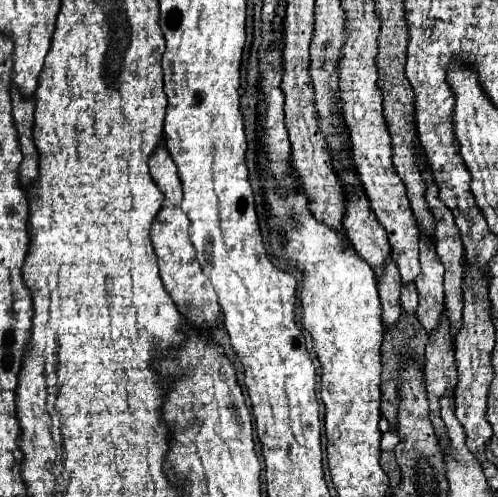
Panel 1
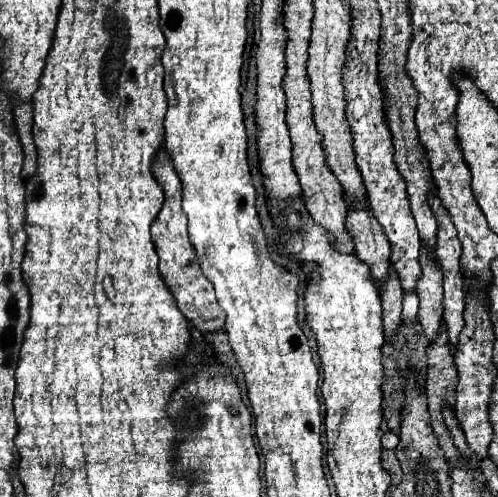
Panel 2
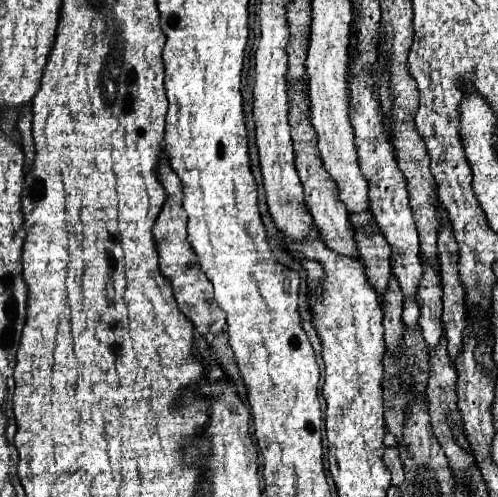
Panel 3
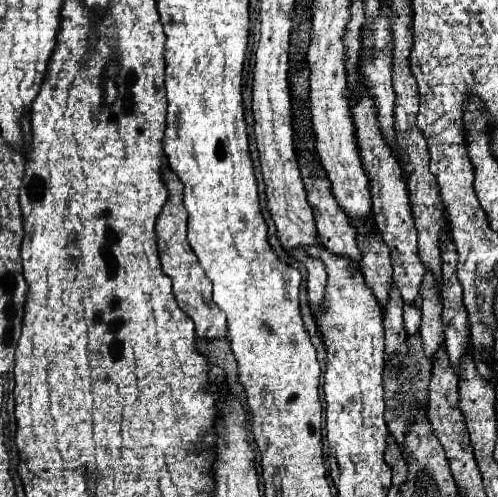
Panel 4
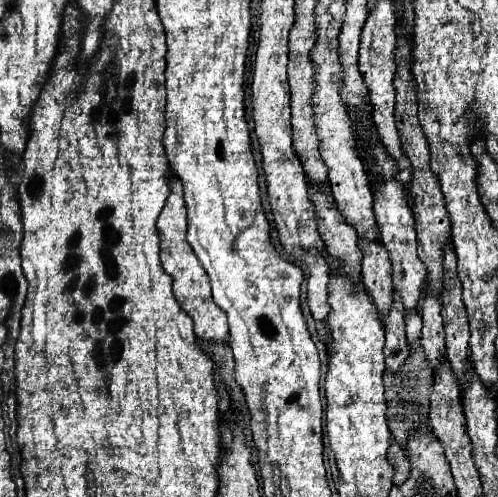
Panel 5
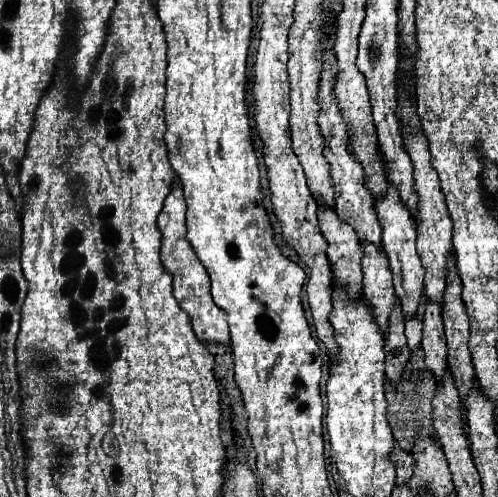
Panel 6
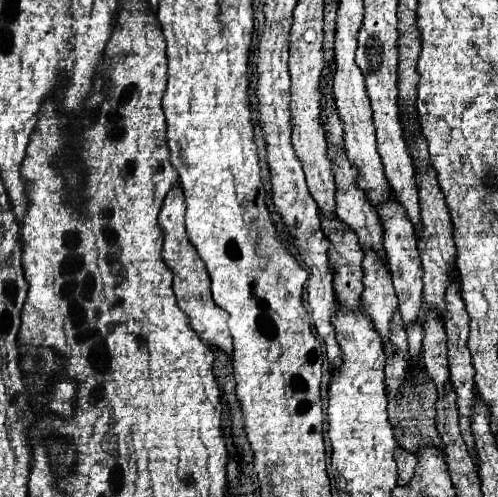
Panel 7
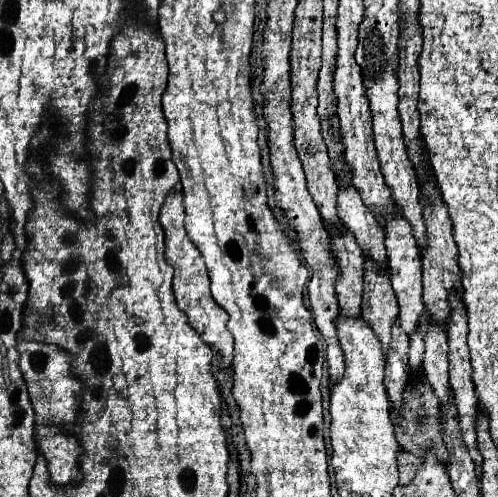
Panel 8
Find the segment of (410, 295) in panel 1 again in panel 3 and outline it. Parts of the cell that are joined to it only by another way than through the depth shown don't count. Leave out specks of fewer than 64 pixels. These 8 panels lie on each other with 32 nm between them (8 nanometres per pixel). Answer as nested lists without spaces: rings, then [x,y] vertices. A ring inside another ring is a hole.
[[[404,300],[404,314],[402,314],[402,320],[406,326],[412,326],[412,324],[418,324],[420,320],[420,310],[418,310],[418,304],[416,300]]]

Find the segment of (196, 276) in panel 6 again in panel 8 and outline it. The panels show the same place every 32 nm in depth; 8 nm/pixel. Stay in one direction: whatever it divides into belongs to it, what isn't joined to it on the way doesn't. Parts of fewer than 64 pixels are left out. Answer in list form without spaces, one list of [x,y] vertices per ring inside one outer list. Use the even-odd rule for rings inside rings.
[[[172,190],[160,210],[160,224],[164,228],[166,234],[166,262],[174,268],[174,296],[176,296],[176,304],[178,308],[188,316],[190,326],[202,336],[202,340],[216,352],[220,354],[220,362],[222,368],[228,368],[232,364],[232,356],[234,356],[234,340],[232,334],[226,328],[228,322],[228,314],[224,312],[224,308],[220,308],[210,294],[210,280],[208,280],[208,272],[206,266],[202,262],[202,256],[198,252],[198,248],[192,244],[192,240],[188,238],[186,230],[184,230],[184,204],[182,204],[182,192]]]

